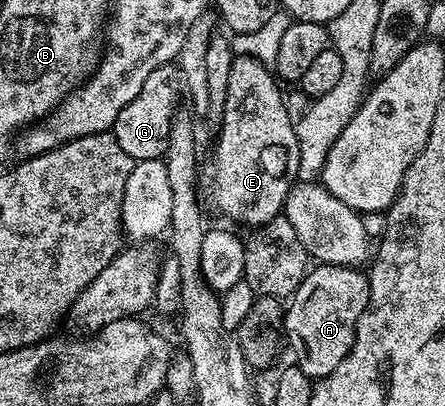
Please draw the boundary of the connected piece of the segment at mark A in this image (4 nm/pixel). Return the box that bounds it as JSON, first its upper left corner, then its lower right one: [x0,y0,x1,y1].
[284,264,369,379]

